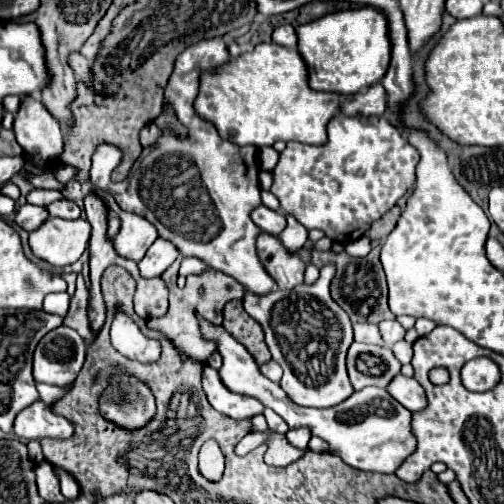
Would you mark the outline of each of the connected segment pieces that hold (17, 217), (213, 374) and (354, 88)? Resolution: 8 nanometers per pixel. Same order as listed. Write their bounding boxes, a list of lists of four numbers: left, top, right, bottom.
[[14,204,48,232],[202,364,264,420],[296,8,390,94]]

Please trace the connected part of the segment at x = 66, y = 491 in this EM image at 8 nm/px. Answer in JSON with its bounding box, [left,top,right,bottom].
[60,472,80,500]

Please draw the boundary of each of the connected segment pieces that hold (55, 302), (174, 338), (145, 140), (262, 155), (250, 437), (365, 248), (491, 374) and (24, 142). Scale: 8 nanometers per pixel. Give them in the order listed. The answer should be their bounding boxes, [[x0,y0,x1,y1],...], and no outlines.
[[44,292,70,316],[148,258,244,362],[140,124,162,148],[258,146,280,170],[236,430,302,466],[344,236,370,258],[462,358,500,392],[14,96,62,174]]

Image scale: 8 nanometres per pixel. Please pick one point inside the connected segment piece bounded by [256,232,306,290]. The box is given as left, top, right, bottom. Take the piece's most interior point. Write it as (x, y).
(287, 269)

